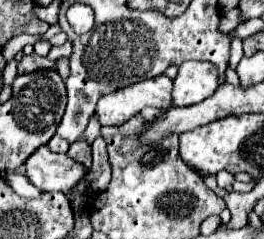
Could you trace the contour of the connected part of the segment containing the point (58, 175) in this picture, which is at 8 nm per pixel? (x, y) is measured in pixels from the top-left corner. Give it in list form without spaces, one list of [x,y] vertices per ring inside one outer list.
[[[39,147],[25,167],[27,177],[41,191],[71,191],[89,173],[83,163],[61,153],[51,153],[47,147]]]

